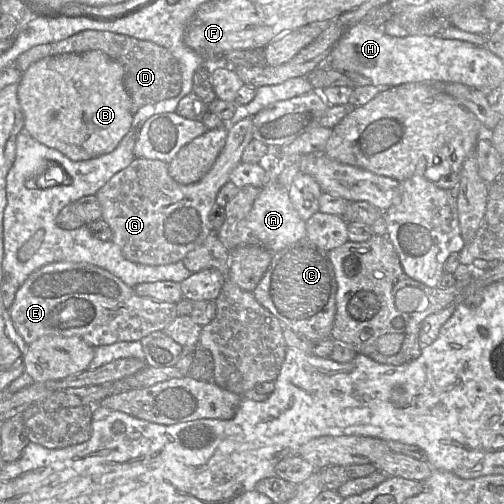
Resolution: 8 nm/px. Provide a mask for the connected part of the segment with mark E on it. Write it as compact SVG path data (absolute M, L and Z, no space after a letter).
M66 261L53 262L34 271L17 290L9 314L27 345L42 336L78 336L93 348L121 341L140 341L152 332L162 331L178 316L176 303L139 296L133 287L104 268Z

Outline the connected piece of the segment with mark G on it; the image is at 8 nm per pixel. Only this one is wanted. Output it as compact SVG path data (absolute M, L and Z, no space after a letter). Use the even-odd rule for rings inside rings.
M251 117L229 125L225 145L209 171L201 180L188 185L176 182L168 172L168 163L161 160L135 158L129 166L116 173L95 195L102 207L102 219L112 229L112 241L120 247L123 255L139 264L164 265L182 261L187 253L201 245L213 232L209 216L216 206L217 194L229 181L233 169L242 162L243 151L252 140Z

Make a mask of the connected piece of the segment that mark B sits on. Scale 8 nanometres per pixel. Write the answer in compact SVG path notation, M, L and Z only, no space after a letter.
M100 50L49 56L33 63L22 73L17 96L24 115L23 130L73 161L89 160L114 151L129 131L137 111L124 86L123 66Z

